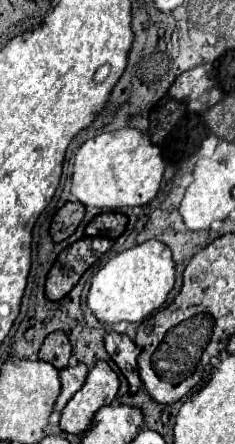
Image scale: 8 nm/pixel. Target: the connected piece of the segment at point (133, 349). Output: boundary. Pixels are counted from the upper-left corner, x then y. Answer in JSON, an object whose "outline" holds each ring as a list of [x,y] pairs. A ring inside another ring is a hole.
{"outline":[[[116,331],[106,333],[104,343],[106,343],[106,351],[114,359],[114,363],[120,367],[122,375],[128,379],[130,393],[136,393],[142,385],[142,381],[138,377],[138,361],[136,361],[140,355],[140,347],[130,337],[120,335]]]}

